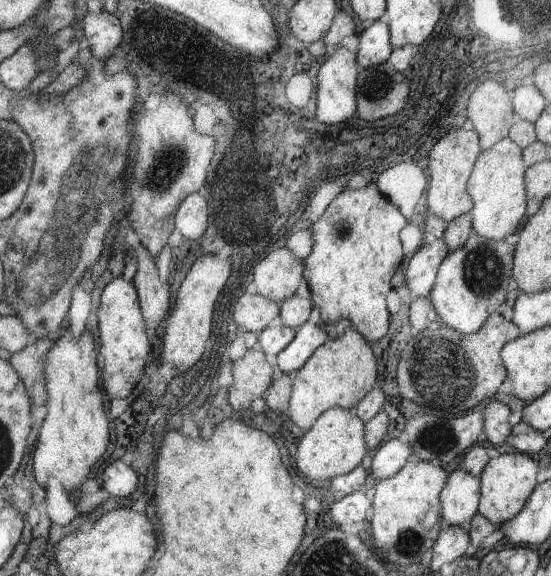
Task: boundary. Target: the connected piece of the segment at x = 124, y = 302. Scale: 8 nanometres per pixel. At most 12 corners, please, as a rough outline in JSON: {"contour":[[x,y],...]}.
{"contour":[[105,287],[99,341],[103,387],[125,399],[151,355],[139,287]]}

